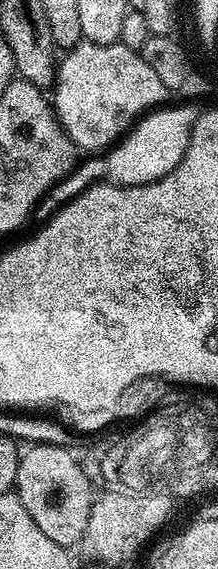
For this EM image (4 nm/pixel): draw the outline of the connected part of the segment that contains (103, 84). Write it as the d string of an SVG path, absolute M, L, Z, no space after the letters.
M81 43L76 48L67 50L58 65L55 93L54 108L56 116L60 118L60 126L67 131L77 150L80 151L84 149L107 150L117 138L128 133L133 122L144 117L149 111L163 106L170 97L162 79L154 75L150 63L143 61L137 50L127 49L119 43L114 45Z

